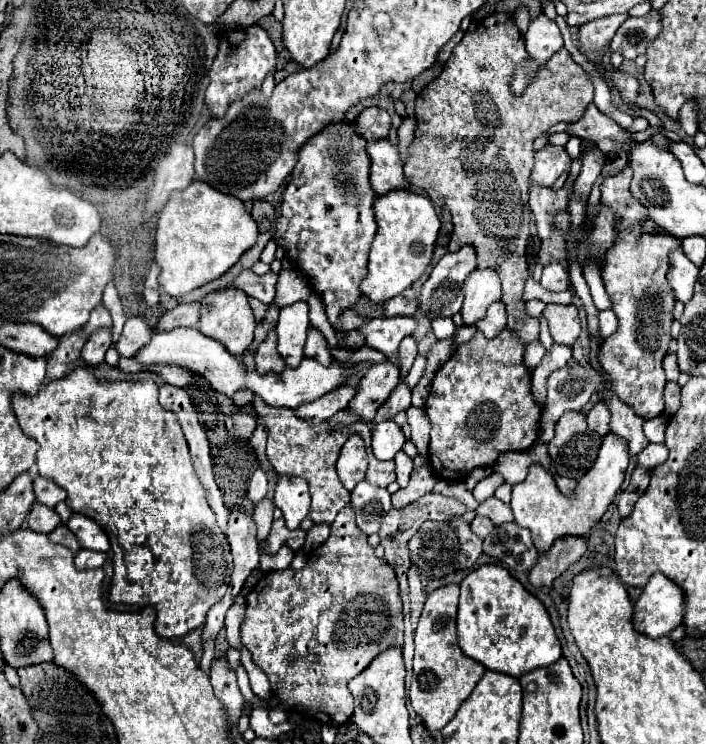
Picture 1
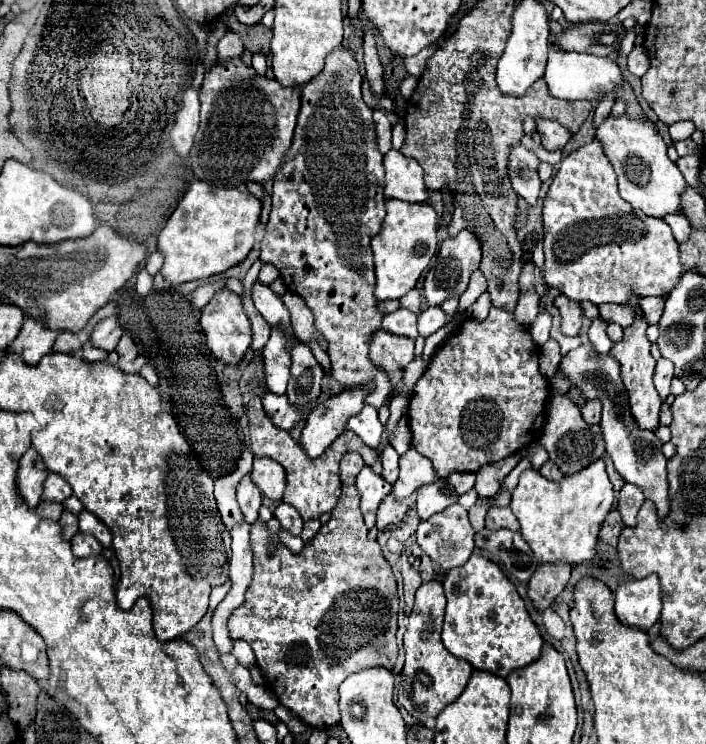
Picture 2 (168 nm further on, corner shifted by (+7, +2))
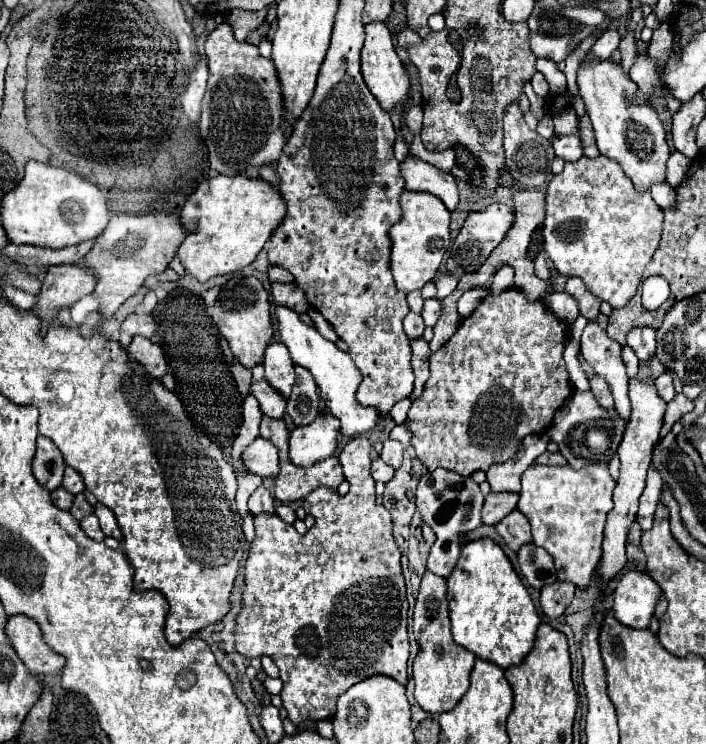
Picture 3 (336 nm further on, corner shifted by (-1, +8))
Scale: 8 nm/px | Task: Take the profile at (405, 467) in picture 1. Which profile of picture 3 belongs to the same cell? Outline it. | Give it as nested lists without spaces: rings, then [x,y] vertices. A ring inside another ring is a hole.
[[[390,438],[384,440],[384,448],[382,448],[382,452],[380,452],[380,458],[382,458],[386,464],[398,468],[398,466],[402,464],[402,444],[396,442],[396,440],[390,440]]]

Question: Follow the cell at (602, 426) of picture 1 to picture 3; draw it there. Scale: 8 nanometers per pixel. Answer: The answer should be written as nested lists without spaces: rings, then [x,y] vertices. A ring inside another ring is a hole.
[[[596,374],[596,376],[590,378],[590,390],[592,390],[592,394],[596,396],[596,400],[600,402],[600,406],[604,406],[604,408],[612,408],[612,406],[614,406],[610,386],[608,386],[608,382],[606,382],[602,376]]]

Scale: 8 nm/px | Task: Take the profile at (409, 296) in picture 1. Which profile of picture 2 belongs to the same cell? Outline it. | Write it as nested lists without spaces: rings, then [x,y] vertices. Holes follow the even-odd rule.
[[[410,290],[406,296],[400,298],[400,306],[408,308],[412,312],[420,312],[420,292],[418,290]]]

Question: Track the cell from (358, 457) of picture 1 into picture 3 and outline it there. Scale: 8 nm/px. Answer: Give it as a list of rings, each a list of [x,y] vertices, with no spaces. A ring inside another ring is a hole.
[[[356,436],[352,438],[342,452],[338,454],[338,460],[344,468],[344,476],[350,482],[350,492],[346,496],[338,496],[338,492],[320,486],[316,488],[306,500],[304,500],[304,510],[310,512],[316,518],[316,524],[306,532],[298,534],[294,526],[288,526],[284,520],[280,520],[276,514],[258,514],[254,516],[254,528],[256,536],[252,540],[252,550],[248,554],[246,562],[246,588],[244,588],[244,610],[240,612],[238,626],[236,626],[236,650],[246,656],[246,658],[256,658],[256,656],[270,656],[274,664],[280,668],[280,678],[286,684],[282,688],[282,704],[288,712],[288,718],[294,724],[302,724],[306,720],[330,720],[336,712],[336,698],[346,692],[354,682],[362,682],[368,676],[384,674],[400,684],[406,686],[406,666],[408,666],[408,634],[406,634],[406,614],[408,614],[408,602],[406,602],[406,586],[404,586],[404,576],[400,570],[400,548],[392,536],[392,516],[384,506],[376,504],[376,494],[374,494],[374,480],[370,476],[370,442],[366,436]]]

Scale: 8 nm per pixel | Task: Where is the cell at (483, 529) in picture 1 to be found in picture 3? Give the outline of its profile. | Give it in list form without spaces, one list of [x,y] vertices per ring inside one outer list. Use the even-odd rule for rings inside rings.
[[[490,492],[482,506],[482,522],[484,524],[498,524],[508,512],[516,508],[518,494],[506,494],[506,492]]]

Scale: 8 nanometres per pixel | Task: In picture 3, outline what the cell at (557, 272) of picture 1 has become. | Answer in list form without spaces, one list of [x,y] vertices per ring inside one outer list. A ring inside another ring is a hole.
[[[582,156],[578,162],[566,162],[562,174],[554,176],[548,186],[546,206],[546,220],[542,226],[544,248],[556,270],[564,276],[582,278],[584,284],[612,308],[624,308],[636,294],[640,276],[652,260],[662,234],[664,212],[656,206],[656,202],[652,202],[652,196],[648,192],[638,194],[616,160],[606,156]]]

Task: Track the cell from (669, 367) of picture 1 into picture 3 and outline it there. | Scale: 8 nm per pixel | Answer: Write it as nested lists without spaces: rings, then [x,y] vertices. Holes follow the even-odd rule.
[[[666,370],[660,378],[656,378],[654,384],[656,384],[656,390],[664,402],[670,402],[676,396],[674,384],[672,384],[672,370]]]

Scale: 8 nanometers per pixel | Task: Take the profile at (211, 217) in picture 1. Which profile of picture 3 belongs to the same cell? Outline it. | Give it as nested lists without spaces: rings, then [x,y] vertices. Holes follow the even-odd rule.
[[[218,174],[204,180],[182,208],[182,220],[188,226],[196,224],[196,232],[186,236],[178,248],[178,258],[198,282],[236,272],[256,260],[284,216],[284,198],[266,180]]]

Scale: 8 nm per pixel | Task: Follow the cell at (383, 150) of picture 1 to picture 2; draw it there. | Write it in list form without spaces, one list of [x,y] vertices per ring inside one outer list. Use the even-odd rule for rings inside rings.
[[[388,150],[384,154],[384,196],[398,198],[406,202],[426,202],[428,190],[424,186],[424,172],[420,164],[406,158],[398,150]]]

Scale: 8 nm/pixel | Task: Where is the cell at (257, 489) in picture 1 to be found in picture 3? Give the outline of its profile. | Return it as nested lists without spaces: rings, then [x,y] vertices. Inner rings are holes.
[[[258,486],[254,490],[254,494],[250,496],[248,500],[248,510],[258,516],[258,514],[272,514],[274,512],[274,496],[264,488],[264,486]]]

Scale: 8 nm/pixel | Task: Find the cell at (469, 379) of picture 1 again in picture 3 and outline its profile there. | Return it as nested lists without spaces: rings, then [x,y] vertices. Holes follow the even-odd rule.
[[[508,288],[498,296],[486,296],[478,308],[460,322],[456,334],[430,356],[430,378],[420,398],[412,402],[406,418],[406,426],[412,432],[410,446],[414,456],[430,472],[446,468],[460,476],[470,476],[476,470],[486,472],[492,464],[512,458],[524,436],[544,432],[554,412],[572,394],[570,376],[562,358],[566,334],[568,324],[546,310],[544,300],[528,300],[518,288]]]

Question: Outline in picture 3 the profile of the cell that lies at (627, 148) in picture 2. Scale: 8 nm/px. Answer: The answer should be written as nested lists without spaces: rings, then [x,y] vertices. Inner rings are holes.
[[[584,56],[578,66],[578,92],[586,104],[586,112],[594,124],[594,134],[598,142],[598,150],[614,158],[624,174],[632,180],[638,192],[648,190],[652,182],[660,182],[666,178],[666,160],[670,158],[670,148],[666,142],[664,126],[658,120],[658,114],[652,106],[628,106],[624,96],[636,92],[636,84],[622,70],[620,62],[594,60]]]

